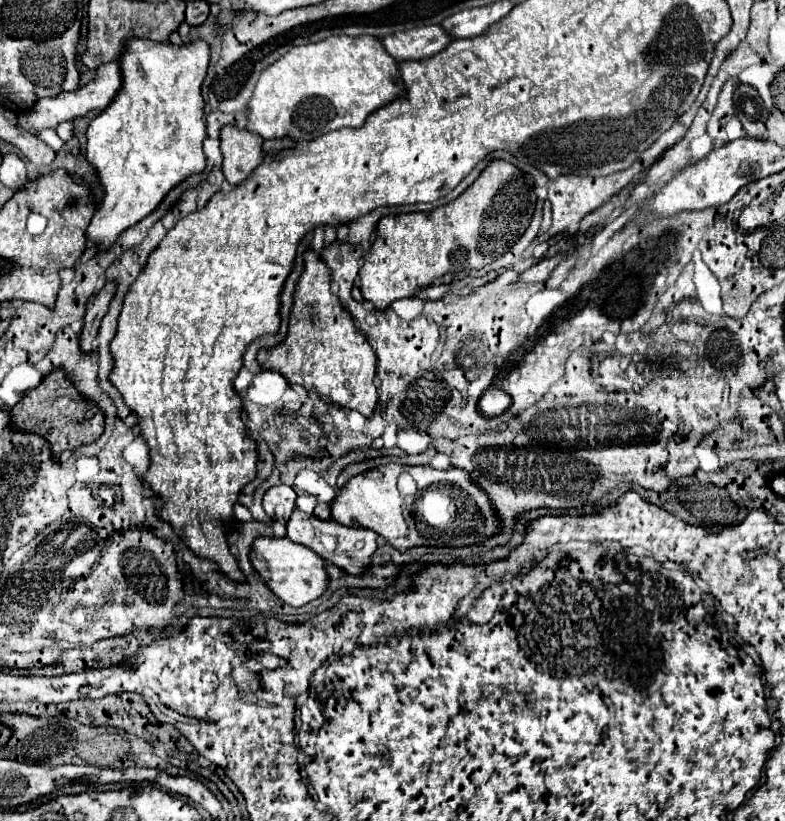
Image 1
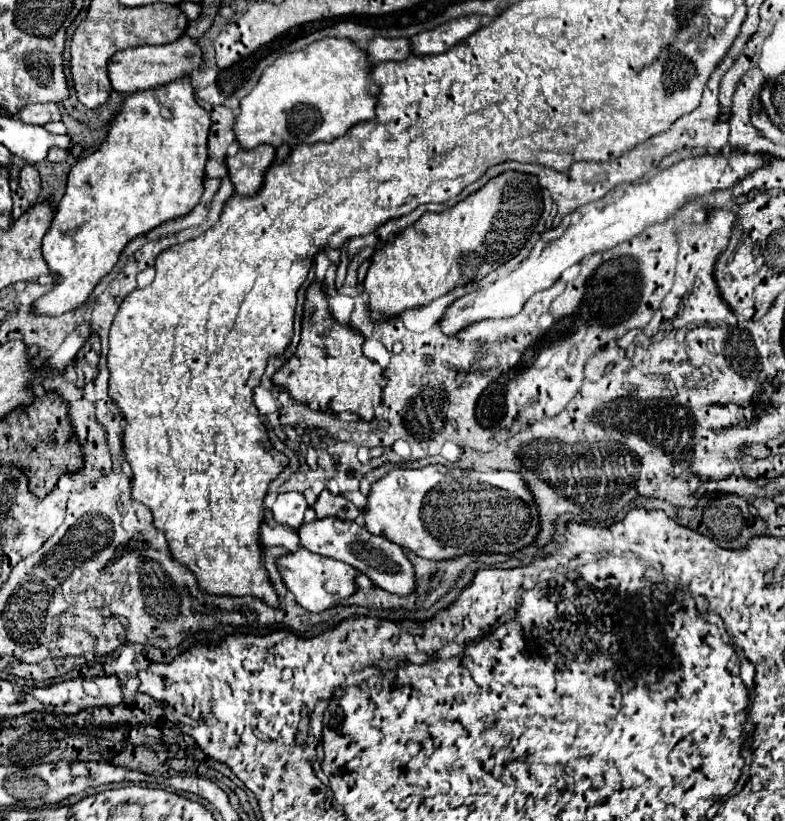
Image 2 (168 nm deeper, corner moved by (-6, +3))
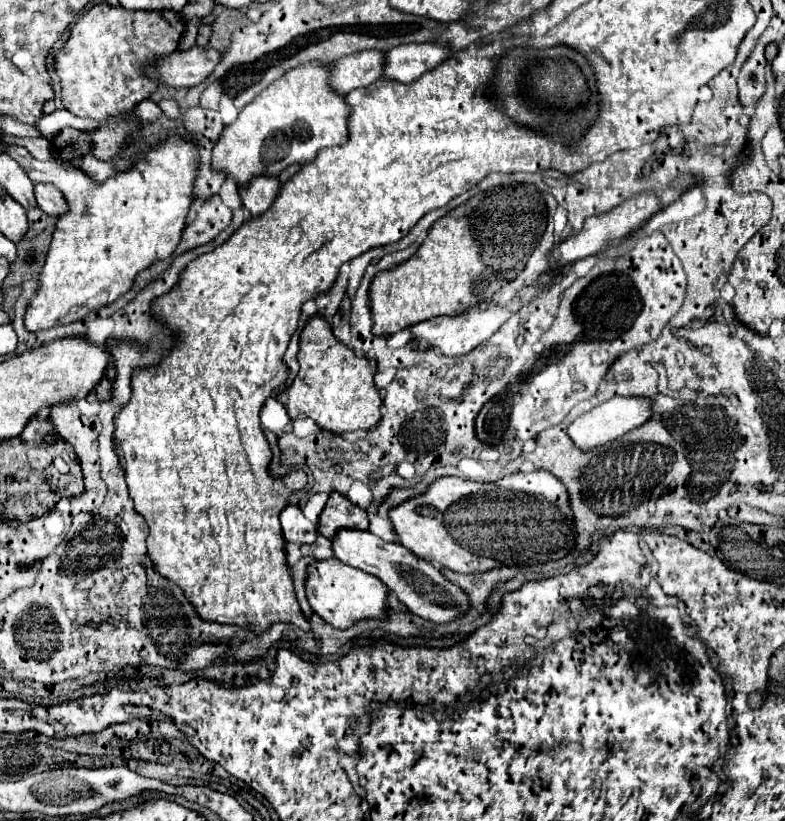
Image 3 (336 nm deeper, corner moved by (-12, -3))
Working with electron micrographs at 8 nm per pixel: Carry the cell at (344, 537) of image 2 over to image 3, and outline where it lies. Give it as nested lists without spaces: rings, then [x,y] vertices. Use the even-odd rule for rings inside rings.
[[[341,529],[333,539],[335,557],[351,567],[363,569],[379,577],[397,597],[403,601],[411,613],[431,621],[431,623],[449,623],[465,615],[471,609],[471,597],[461,591],[455,583],[443,577],[443,573],[429,561],[419,559],[399,543],[387,543],[371,531]]]

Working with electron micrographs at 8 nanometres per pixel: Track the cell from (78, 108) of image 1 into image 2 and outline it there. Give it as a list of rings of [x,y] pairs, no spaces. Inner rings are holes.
[[[183,35],[177,41],[167,43],[167,45],[143,45],[143,47],[119,51],[115,57],[111,57],[107,71],[109,71],[111,89],[127,95],[127,93],[151,89],[151,87],[169,83],[173,79],[179,79],[183,75],[189,75],[193,69],[199,67],[199,63],[201,63],[199,47],[195,45],[195,41],[191,37]]]

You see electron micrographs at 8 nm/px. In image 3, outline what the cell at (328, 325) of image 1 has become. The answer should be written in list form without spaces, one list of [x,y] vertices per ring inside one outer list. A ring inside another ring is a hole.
[[[311,317],[301,331],[297,361],[301,369],[293,385],[277,395],[277,399],[287,407],[291,419],[295,419],[297,415],[307,415],[321,429],[335,435],[357,429],[371,429],[379,423],[381,397],[373,383],[377,363],[337,341],[331,325],[323,317]]]

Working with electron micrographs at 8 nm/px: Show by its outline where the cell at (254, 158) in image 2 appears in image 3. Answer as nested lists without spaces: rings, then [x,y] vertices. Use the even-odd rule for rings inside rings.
[[[259,177],[259,179],[253,179],[249,187],[245,187],[243,191],[239,189],[239,195],[243,205],[249,209],[249,213],[253,217],[259,217],[271,207],[273,199],[277,197],[277,191],[279,191],[277,177]]]

